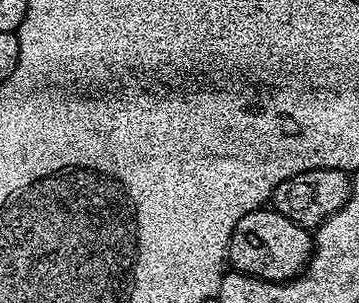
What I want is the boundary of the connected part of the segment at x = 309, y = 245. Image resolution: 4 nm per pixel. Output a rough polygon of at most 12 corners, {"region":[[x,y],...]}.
{"region":[[271,207],[242,215],[227,264],[263,281],[299,276],[314,237]]}

